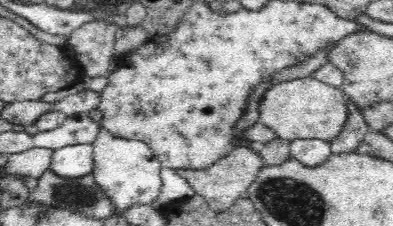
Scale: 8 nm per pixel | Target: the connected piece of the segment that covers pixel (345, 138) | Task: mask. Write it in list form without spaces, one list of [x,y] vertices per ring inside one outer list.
[[[348,102],[348,117],[342,133],[330,141],[333,154],[356,152],[364,137],[373,130],[366,124],[362,108]]]

